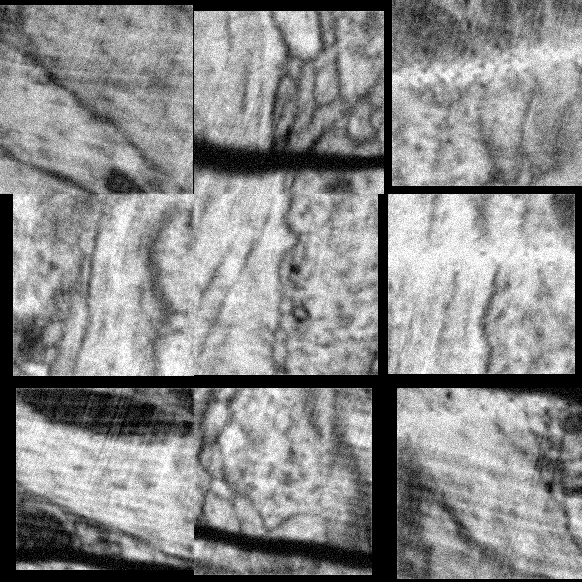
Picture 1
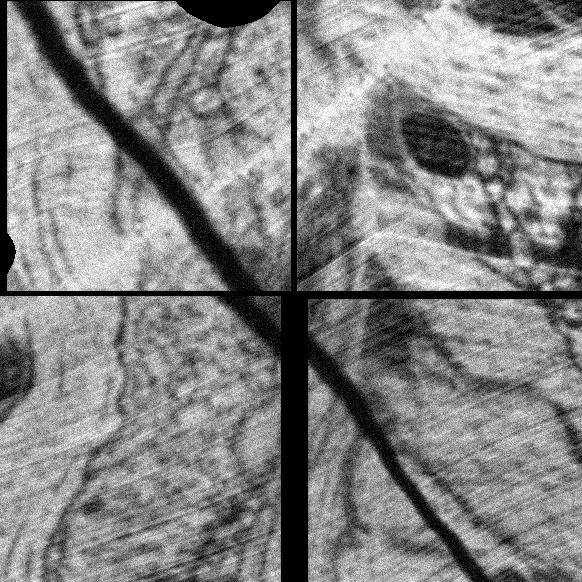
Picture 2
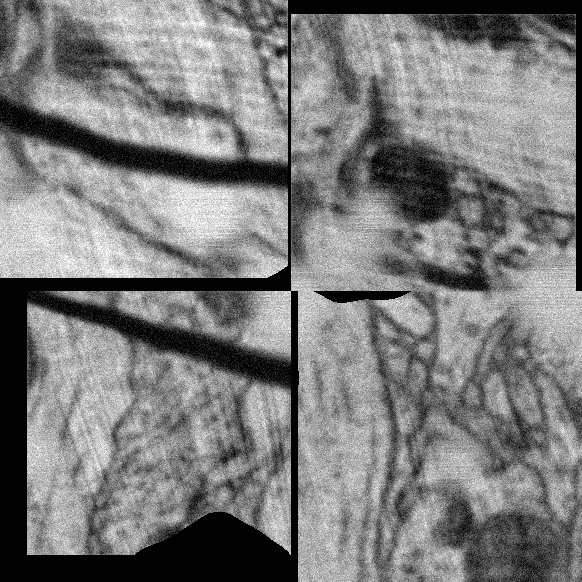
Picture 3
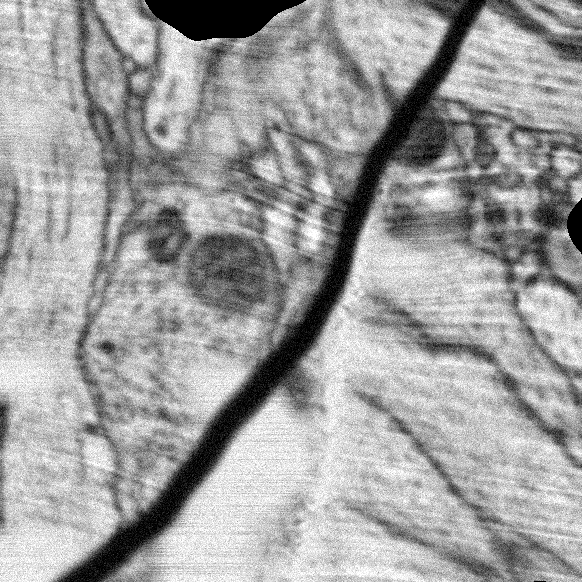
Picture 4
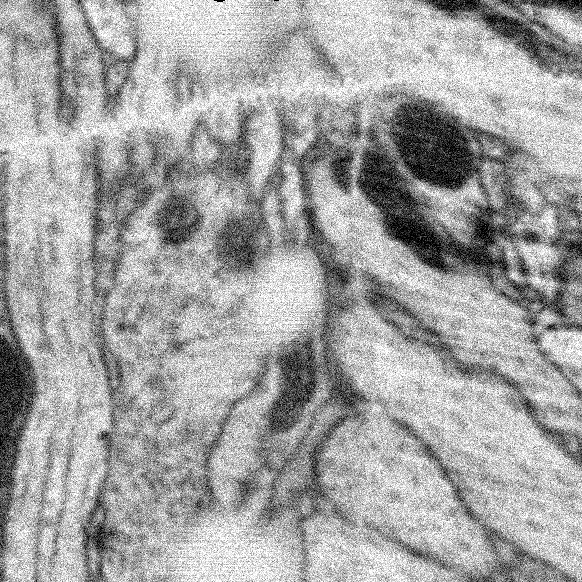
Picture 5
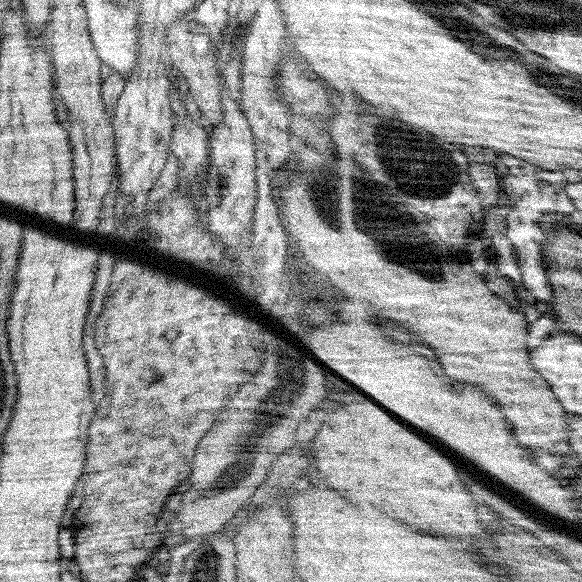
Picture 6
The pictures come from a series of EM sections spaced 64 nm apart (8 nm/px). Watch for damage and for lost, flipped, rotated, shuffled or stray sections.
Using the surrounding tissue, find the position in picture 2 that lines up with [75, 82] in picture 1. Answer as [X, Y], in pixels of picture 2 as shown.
[466, 485]

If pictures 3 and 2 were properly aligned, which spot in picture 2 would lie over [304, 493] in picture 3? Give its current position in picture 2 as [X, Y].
[23, 186]

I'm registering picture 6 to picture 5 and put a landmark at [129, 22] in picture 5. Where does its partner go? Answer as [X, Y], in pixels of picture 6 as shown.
[126, 29]

